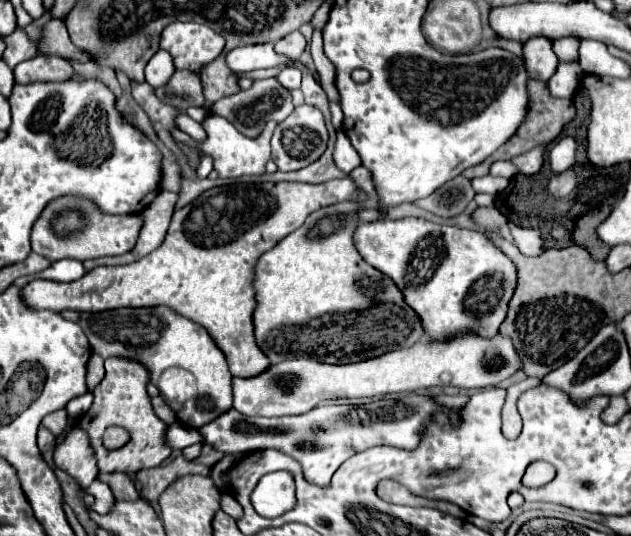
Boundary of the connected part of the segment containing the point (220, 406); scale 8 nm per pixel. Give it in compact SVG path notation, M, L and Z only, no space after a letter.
M169 307L113 309L113 311L103 311L103 313L67 311L65 319L81 325L81 329L85 331L89 339L91 351L97 353L97 355L91 355L87 363L87 387L89 389L93 389L105 375L103 359L123 357L123 359L139 361L141 365L145 365L149 369L151 383L157 383L161 371L173 365L183 367L197 377L199 399L195 399L193 403L173 405L177 419L187 427L197 429L232 407L232 375L229 367L225 365L225 355L215 347L215 342L208 333L205 333L205 329L201 329L201 325L197 327L197 323L177 315Z

